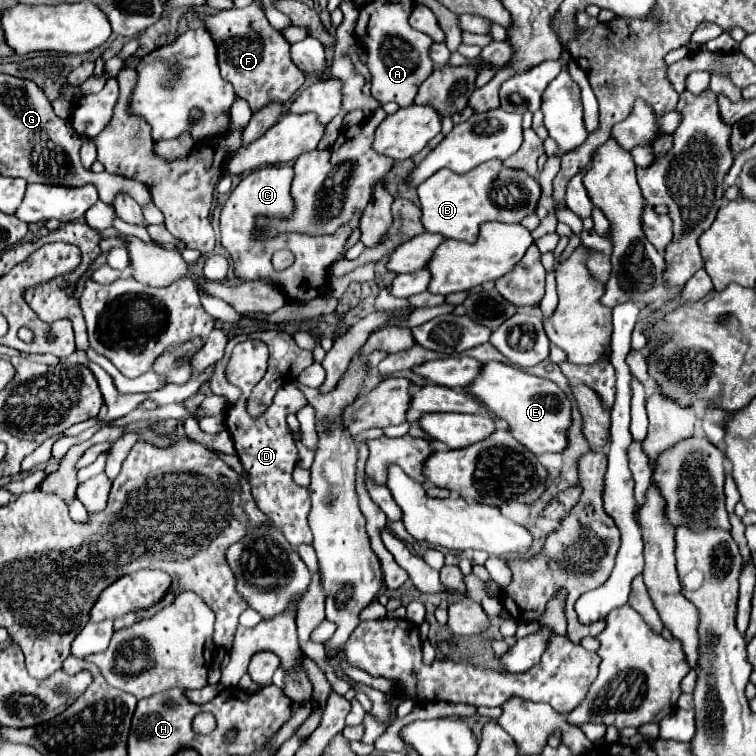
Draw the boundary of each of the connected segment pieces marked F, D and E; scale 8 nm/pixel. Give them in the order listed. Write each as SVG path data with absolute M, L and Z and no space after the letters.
M251 3L243 9L227 9L205 19L207 31L217 43L221 75L233 85L235 93L243 97L251 111L261 109L269 101L289 101L295 91L305 83L305 75L291 63L289 43L273 29L257 3Z
M283 385L279 387L277 395L273 397L273 403L267 407L267 411L259 417L251 417L247 413L247 393L239 397L235 405L227 409L225 425L235 441L239 461L243 469L247 471L247 481L251 485L253 499L257 507L283 531L287 541L291 545L301 545L301 543L312 544L313 535L309 525L307 525L307 513L311 509L309 503L309 493L307 489L295 485L291 481L291 473L299 461L299 451L295 441L291 439L289 427L285 423L289 413L297 413L299 407L307 405L307 399L303 391L295 385Z
M487 361L475 381L463 389L485 405L495 419L505 421L509 433L531 453L559 453L565 449L565 431L571 425L571 405L553 381L527 375L507 363Z

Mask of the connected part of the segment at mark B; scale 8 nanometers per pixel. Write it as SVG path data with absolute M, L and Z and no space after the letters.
M487 161L465 175L457 175L451 169L439 169L417 187L417 193L425 231L439 233L445 239L475 243L481 223L519 223L525 215L531 215L537 207L541 189L535 179L527 177L527 173L507 169L501 161Z

